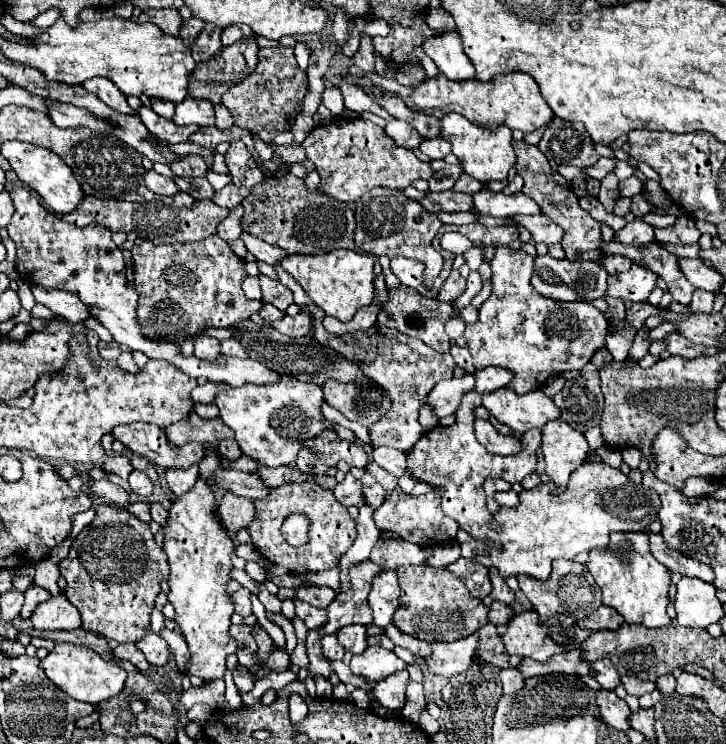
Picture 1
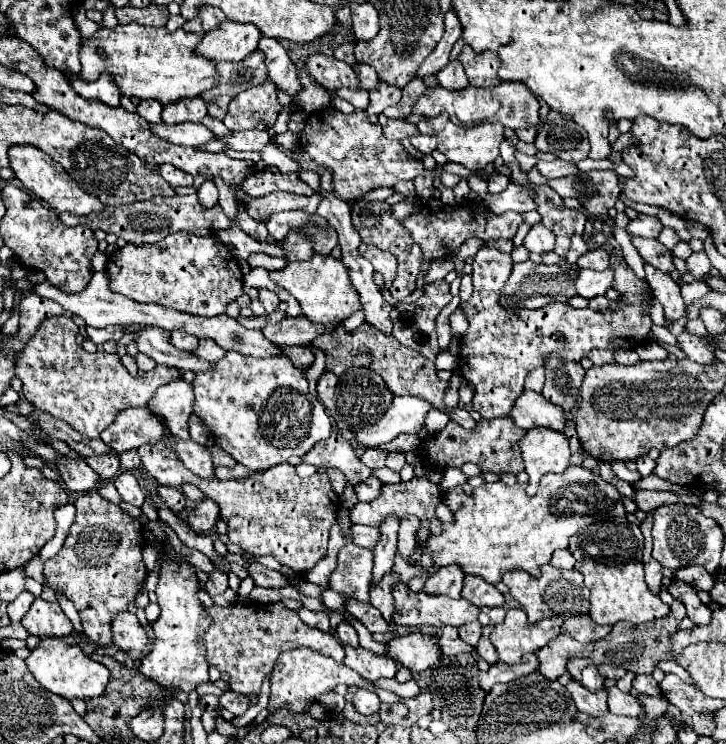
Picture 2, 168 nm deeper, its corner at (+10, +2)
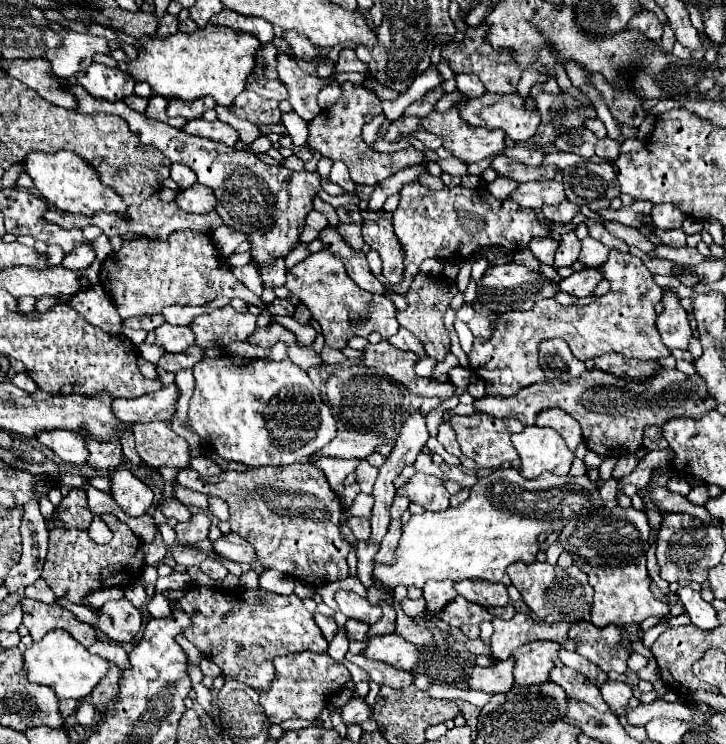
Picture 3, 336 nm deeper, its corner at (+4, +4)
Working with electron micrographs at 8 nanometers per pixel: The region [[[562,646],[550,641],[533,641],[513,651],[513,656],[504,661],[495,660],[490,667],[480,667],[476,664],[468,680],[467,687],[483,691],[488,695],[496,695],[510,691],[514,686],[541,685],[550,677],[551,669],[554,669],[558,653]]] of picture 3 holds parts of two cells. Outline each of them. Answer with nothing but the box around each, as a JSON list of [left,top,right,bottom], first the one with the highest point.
[[513,641,562,686],[467,657,515,695]]

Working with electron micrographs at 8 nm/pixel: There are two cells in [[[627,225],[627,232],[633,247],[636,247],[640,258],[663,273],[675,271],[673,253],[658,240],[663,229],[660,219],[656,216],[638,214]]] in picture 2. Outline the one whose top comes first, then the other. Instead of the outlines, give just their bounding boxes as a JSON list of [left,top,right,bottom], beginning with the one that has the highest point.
[[627,214,663,238],[630,236,675,274]]

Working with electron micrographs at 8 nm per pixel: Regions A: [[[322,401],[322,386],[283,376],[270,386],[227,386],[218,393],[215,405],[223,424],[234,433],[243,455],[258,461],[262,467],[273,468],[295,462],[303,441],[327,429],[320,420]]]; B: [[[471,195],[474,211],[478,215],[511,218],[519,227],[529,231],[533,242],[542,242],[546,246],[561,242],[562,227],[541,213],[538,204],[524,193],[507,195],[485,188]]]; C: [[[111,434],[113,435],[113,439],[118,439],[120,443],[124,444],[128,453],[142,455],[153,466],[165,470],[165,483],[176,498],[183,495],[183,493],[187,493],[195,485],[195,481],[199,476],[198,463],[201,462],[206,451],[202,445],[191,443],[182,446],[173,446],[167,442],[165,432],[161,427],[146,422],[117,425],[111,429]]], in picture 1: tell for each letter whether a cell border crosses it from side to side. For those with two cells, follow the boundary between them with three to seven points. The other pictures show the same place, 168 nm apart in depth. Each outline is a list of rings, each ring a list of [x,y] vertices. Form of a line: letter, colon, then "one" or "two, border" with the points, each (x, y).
A: one
B: two, border (540, 213), (518, 213), (510, 217)
C: two, border (197, 464), (194, 463), (186, 468), (169, 467), (165, 470)

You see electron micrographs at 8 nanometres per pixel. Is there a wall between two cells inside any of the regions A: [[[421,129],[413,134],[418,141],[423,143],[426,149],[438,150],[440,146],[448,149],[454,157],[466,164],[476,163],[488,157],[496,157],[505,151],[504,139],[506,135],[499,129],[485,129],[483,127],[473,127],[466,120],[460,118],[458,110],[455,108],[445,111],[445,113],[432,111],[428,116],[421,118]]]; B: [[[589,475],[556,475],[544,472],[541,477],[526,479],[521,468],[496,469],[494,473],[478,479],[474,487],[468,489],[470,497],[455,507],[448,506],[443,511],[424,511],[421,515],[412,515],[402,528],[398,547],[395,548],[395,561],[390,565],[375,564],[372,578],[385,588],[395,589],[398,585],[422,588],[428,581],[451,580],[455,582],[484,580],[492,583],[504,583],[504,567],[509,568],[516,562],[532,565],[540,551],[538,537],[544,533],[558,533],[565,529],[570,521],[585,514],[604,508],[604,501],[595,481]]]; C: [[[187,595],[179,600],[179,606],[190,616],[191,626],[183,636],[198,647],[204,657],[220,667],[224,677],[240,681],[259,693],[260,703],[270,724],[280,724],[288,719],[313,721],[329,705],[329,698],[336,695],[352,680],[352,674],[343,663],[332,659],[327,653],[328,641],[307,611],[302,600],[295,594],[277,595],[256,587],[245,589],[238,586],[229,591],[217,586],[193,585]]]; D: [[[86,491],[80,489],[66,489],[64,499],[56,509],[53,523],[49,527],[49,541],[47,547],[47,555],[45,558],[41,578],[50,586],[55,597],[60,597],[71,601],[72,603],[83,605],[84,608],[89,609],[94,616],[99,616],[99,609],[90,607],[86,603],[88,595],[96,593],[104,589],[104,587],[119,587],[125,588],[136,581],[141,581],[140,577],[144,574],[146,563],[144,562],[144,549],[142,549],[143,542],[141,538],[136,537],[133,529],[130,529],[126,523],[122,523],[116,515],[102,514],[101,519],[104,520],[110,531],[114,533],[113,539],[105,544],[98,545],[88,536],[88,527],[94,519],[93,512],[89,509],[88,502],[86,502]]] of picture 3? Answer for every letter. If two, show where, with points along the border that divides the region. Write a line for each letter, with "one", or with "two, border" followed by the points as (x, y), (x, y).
A: two, border (421, 129), (436, 134), (441, 139), (442, 145)
B: one
C: two, border (326, 653), (301, 650), (276, 656), (272, 660), (272, 679), (270, 685), (259, 694)
D: one

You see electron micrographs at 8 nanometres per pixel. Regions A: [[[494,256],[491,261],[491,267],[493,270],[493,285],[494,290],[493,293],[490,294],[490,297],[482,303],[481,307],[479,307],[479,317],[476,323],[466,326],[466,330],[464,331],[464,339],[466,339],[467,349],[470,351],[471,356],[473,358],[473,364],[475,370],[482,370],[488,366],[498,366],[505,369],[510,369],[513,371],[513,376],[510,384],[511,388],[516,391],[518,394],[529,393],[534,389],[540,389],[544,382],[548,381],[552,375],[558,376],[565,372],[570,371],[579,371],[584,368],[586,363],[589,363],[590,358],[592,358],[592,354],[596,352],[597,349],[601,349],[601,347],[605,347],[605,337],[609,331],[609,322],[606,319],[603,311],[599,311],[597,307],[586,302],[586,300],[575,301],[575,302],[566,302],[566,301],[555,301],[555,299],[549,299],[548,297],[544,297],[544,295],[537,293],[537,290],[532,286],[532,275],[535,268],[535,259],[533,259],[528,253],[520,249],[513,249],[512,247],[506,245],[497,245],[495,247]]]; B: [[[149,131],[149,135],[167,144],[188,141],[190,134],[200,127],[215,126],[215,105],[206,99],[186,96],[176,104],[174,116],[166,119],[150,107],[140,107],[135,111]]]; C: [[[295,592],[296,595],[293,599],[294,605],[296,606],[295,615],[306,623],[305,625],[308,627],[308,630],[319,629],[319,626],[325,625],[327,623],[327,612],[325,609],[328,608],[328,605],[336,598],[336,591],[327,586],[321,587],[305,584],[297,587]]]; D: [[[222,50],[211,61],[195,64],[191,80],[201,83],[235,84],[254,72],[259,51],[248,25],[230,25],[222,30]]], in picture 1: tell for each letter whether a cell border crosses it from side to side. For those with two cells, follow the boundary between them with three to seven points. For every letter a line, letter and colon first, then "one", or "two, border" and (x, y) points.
A: one
B: two, border (170, 120), (178, 125), (197, 124), (200, 126)
C: two, border (295, 598), (304, 600), (314, 607), (324, 610)
D: two, border (253, 36), (245, 36), (228, 46), (224, 46)

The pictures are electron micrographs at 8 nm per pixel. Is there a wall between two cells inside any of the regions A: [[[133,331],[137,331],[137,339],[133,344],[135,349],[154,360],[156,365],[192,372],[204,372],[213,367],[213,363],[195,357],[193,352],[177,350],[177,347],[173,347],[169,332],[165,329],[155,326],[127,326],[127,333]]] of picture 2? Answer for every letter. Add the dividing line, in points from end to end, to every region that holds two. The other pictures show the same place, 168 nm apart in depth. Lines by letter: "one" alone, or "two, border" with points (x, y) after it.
A: one

